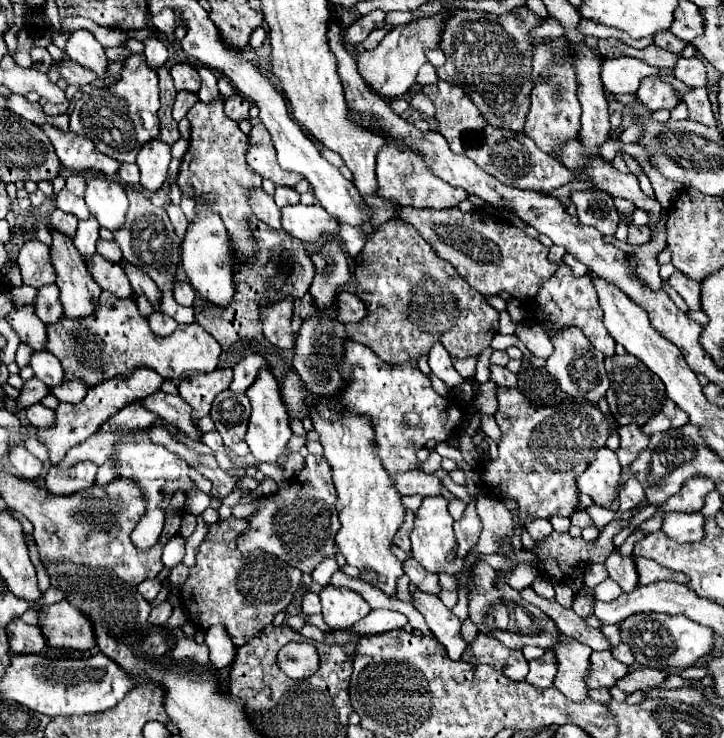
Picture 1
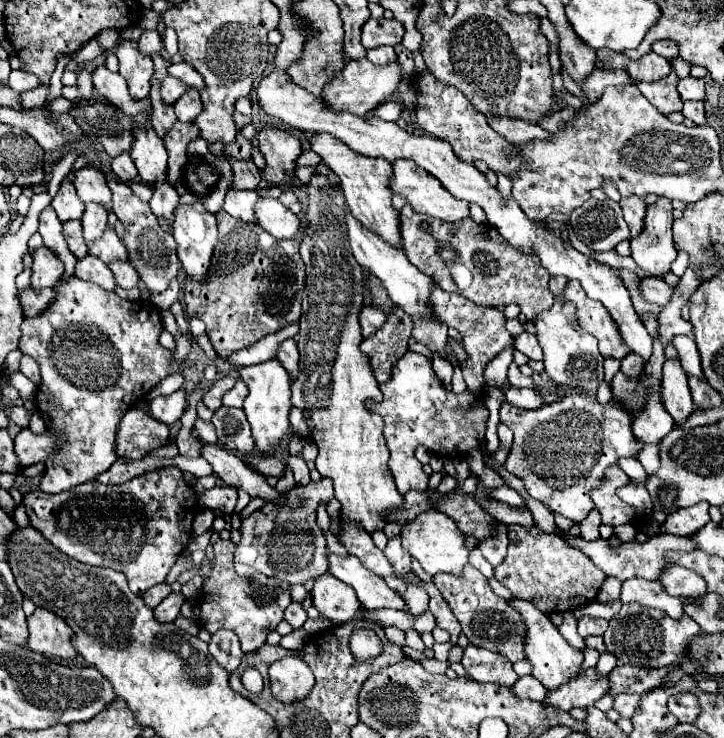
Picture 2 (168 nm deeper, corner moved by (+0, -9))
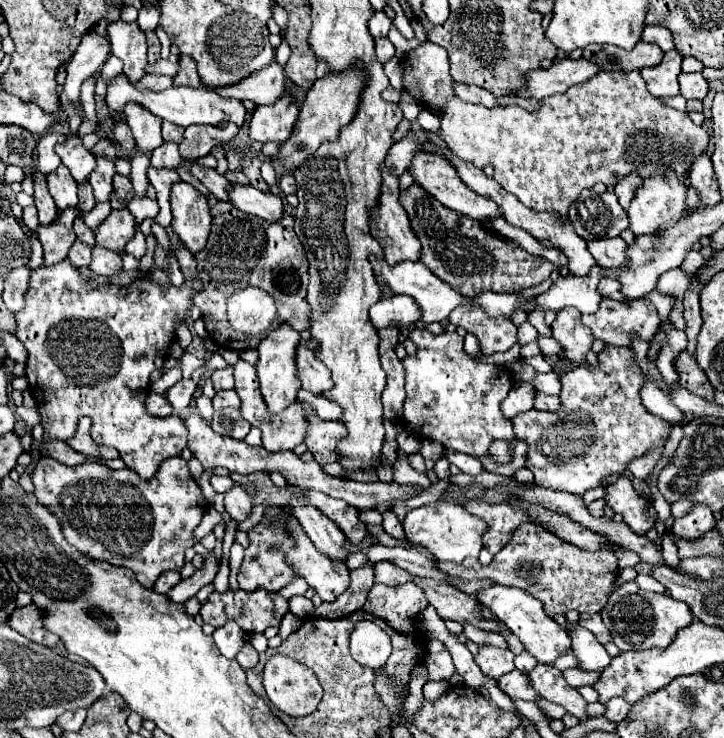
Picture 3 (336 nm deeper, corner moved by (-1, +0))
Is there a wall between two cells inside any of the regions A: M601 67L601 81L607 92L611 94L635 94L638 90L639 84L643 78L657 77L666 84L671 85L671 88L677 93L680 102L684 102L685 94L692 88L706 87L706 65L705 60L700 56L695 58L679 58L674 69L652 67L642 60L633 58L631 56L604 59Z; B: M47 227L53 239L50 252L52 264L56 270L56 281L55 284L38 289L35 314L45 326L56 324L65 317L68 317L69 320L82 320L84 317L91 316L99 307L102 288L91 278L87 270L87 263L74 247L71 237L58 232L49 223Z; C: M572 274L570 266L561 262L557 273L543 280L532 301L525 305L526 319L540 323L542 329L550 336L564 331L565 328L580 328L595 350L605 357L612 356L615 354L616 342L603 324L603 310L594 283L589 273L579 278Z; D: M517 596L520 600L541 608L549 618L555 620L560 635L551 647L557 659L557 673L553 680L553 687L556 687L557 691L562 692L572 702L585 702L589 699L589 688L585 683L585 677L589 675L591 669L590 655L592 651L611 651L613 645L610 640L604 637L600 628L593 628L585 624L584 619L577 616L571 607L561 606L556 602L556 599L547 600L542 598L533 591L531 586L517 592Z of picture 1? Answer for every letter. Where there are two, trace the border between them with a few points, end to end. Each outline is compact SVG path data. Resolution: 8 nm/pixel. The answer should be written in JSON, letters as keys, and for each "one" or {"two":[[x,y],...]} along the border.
{"A":{"two":[[673,69],[673,75],[691,88]]},"B":{"two":[[55,283],[58,288],[58,299],[65,316]]},"C":"one","D":{"two":[[560,633],[562,632],[565,635],[578,639],[592,650]]}}

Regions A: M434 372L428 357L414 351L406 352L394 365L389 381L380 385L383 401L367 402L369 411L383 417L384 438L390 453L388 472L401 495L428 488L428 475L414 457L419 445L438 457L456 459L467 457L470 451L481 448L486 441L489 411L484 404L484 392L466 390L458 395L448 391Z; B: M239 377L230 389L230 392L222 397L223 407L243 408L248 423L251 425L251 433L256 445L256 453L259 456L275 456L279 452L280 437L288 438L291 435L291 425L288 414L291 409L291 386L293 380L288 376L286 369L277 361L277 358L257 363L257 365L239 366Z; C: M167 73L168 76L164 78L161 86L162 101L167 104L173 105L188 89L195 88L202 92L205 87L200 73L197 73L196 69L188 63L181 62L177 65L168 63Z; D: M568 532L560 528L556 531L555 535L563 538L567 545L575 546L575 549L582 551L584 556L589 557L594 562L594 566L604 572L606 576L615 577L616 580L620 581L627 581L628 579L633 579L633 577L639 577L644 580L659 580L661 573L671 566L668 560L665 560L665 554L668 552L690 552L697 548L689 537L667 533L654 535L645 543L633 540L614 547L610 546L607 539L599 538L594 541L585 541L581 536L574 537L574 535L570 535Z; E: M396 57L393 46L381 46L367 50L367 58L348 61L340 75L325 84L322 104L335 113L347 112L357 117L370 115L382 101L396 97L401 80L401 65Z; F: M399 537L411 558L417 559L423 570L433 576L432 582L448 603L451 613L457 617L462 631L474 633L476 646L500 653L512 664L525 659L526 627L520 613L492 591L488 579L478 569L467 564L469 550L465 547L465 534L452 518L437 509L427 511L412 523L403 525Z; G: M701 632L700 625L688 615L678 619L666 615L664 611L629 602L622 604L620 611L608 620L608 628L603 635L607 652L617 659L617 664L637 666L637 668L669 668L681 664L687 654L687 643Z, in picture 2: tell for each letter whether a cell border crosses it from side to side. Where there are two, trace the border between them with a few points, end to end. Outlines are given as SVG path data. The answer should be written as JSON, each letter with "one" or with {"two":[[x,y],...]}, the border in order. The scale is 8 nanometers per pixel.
{"A":"one","B":{"two":[[241,378],[247,387],[247,393],[242,402],[243,407]]},"C":{"two":[[168,76],[179,78],[190,88]]},"D":"one","E":{"two":[[366,58],[375,64],[385,64],[395,60]]},"F":{"two":[[466,563],[458,575],[448,572],[437,572],[433,576]]},"G":"one"}

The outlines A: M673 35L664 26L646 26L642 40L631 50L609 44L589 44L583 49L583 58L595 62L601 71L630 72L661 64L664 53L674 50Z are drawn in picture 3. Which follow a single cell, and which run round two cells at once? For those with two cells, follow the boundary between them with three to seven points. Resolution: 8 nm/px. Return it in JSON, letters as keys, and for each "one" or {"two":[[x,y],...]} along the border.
{"A":{"two":[[642,39],[654,43],[663,53]]}}

